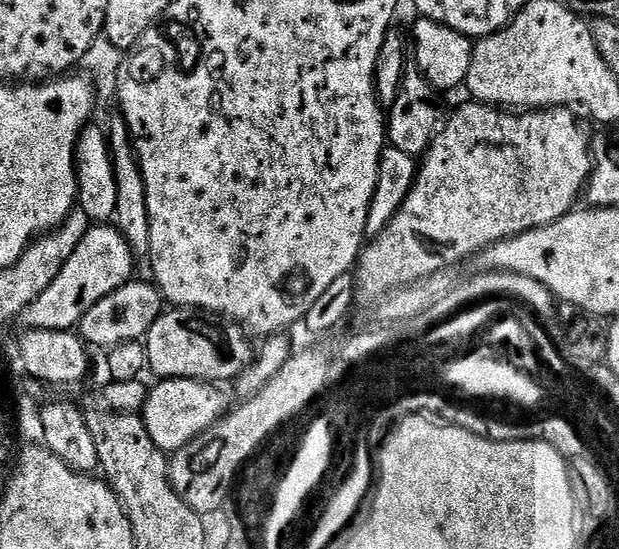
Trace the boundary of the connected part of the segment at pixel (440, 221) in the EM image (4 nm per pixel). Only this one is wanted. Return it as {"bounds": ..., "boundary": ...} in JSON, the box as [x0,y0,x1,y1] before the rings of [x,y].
{"bounds":[356,101,592,300],"boundary":[[[469,101],[463,107],[455,109],[451,115],[441,124],[440,130],[430,142],[430,148],[425,155],[421,156],[418,168],[418,178],[414,180],[412,189],[400,205],[396,217],[388,224],[379,235],[373,236],[363,246],[362,253],[358,257],[356,264],[356,291],[359,296],[366,299],[381,300],[400,287],[409,287],[412,283],[429,280],[437,271],[442,271],[445,267],[450,267],[453,263],[458,263],[461,259],[466,259],[469,255],[477,256],[479,253],[499,243],[505,239],[511,239],[517,235],[523,235],[526,231],[531,231],[537,227],[543,227],[549,223],[555,223],[560,217],[570,214],[575,210],[574,203],[583,194],[584,188],[592,174],[592,151],[590,155],[590,135],[578,124],[578,119],[573,110],[564,107],[547,106],[545,109],[526,109],[521,113],[515,113],[510,109],[503,109],[498,105],[491,105],[486,101]]]}

